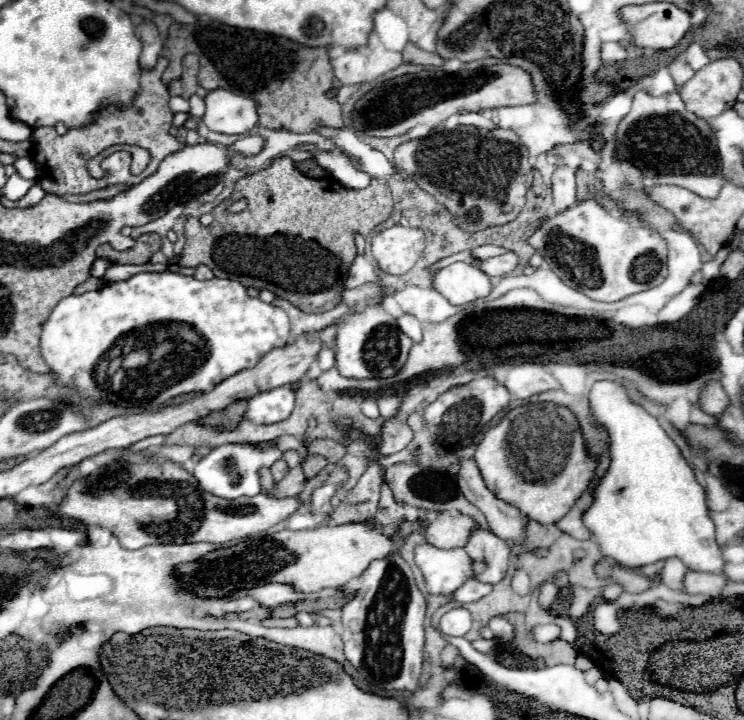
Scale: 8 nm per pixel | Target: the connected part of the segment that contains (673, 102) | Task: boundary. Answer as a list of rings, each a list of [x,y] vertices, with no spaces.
[[[638,92],[632,110],[618,126],[618,156],[632,160],[646,176],[650,186],[674,184],[688,188],[702,198],[716,198],[726,184],[720,176],[720,156],[716,152],[716,136],[704,118],[686,110],[678,92],[652,96]]]

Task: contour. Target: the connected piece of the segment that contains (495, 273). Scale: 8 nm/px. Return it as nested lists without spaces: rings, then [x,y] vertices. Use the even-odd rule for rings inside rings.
[[[506,252],[506,254],[502,254],[502,256],[484,260],[480,268],[482,268],[488,276],[492,276],[492,278],[500,278],[500,276],[506,276],[506,274],[518,270],[518,266],[520,266],[520,258],[518,258],[518,254],[514,254],[514,252]]]

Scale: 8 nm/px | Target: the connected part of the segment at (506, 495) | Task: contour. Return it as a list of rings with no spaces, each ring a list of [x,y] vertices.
[[[526,404],[510,410],[504,420],[484,434],[474,460],[488,488],[540,524],[558,522],[586,492],[598,458],[588,452],[574,412],[556,404]]]

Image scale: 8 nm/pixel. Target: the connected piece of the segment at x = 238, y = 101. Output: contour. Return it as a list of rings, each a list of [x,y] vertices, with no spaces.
[[[216,88],[206,94],[206,114],[202,120],[212,132],[248,134],[258,124],[258,108],[248,96]]]

